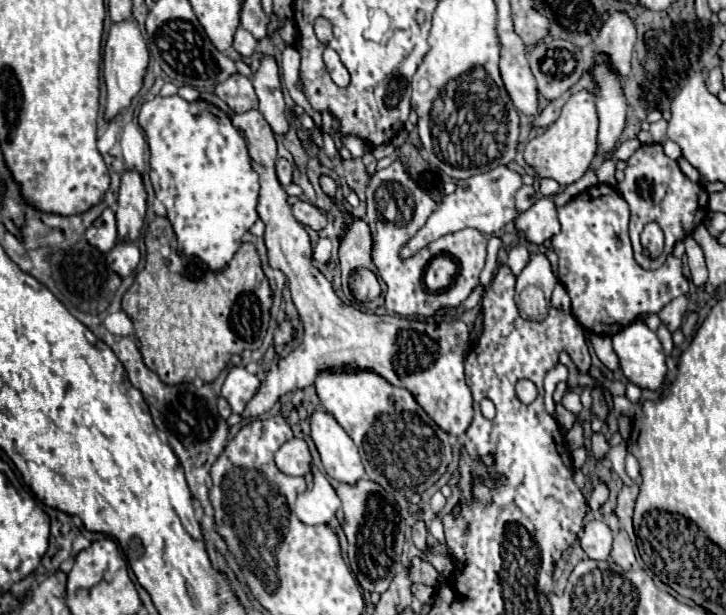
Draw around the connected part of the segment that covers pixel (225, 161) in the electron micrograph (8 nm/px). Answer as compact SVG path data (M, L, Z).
M155 97L139 111L139 125L151 141L151 183L157 199L167 207L167 219L177 235L179 249L185 255L203 259L213 271L223 269L241 245L241 237L259 219L255 205L259 195L259 177L251 169L251 159L243 135L231 125L231 119L213 103L197 99L193 103L173 97Z

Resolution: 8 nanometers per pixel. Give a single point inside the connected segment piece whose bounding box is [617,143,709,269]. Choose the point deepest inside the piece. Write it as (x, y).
(655, 188)

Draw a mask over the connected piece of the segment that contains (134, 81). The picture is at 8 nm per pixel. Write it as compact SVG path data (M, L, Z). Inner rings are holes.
M123 21L123 23L113 23L109 37L105 41L105 51L103 51L103 75L105 75L105 85L107 85L107 107L105 107L105 121L115 119L121 115L131 105L131 99L141 91L143 79L147 75L147 63L149 63L149 51L147 45L135 25L135 21Z

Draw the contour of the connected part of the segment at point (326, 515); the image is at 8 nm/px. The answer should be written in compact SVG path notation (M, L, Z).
M315 467L311 471L315 477L315 485L313 485L313 489L307 489L305 493L301 493L297 497L295 513L301 519L301 523L305 523L305 525L329 523L331 517L335 515L335 511L341 507L341 501L337 499L335 489L329 485L325 475L315 471Z

